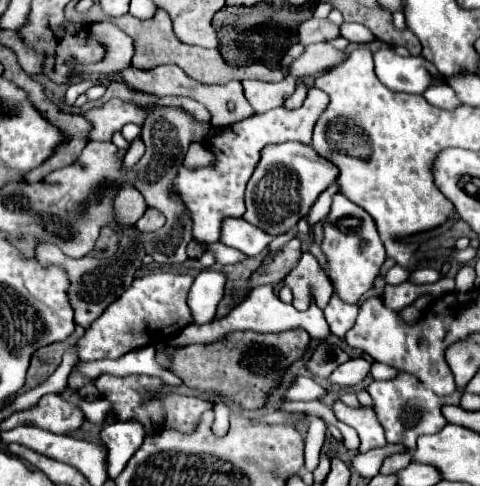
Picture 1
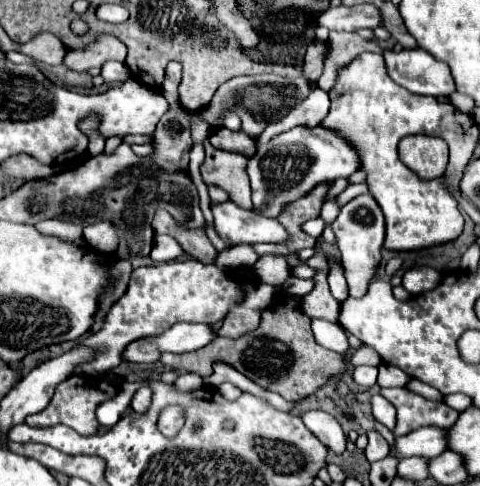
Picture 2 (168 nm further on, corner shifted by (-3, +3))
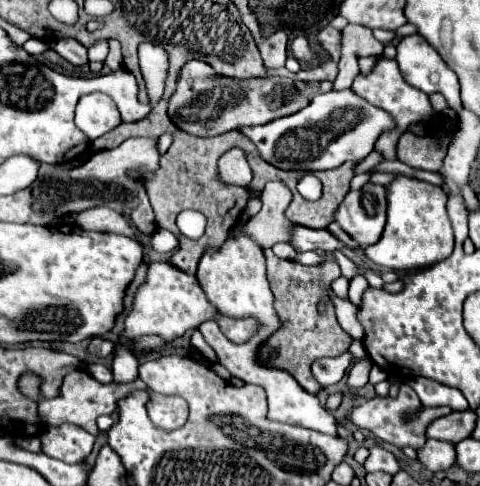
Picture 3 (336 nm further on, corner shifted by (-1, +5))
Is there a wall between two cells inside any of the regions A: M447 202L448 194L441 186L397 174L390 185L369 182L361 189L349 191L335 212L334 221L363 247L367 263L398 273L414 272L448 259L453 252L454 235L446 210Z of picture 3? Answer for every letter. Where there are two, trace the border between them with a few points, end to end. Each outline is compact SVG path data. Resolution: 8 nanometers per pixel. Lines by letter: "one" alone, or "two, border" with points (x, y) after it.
A: two, border (386, 185), (388, 201), (383, 230), (375, 242), (363, 247)

